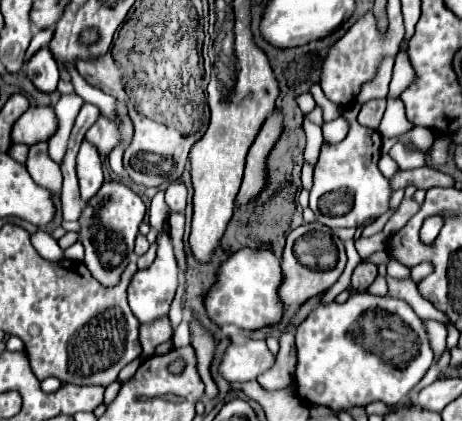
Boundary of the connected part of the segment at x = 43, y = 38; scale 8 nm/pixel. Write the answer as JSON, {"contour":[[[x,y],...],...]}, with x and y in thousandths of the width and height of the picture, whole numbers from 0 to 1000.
{"contour":[[[84,71],[76,86],[71,86],[71,95],[67,95],[67,109],[63,109],[63,119],[58,119],[54,128],[54,152],[63,145],[63,138],[76,128],[76,119],[84,114],[84,109],[97,109],[97,105],[106,105],[106,95],[115,90],[115,71]]]}

